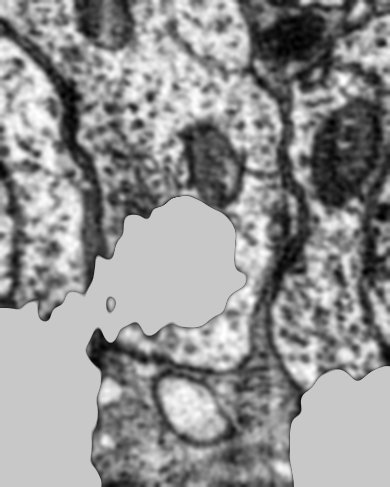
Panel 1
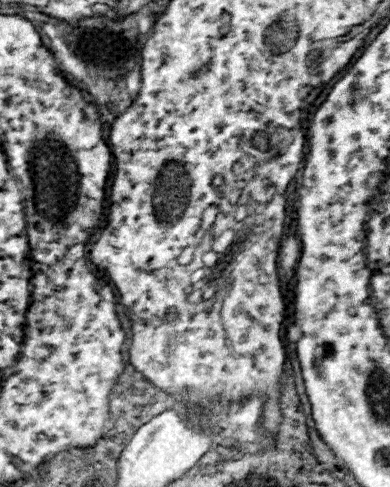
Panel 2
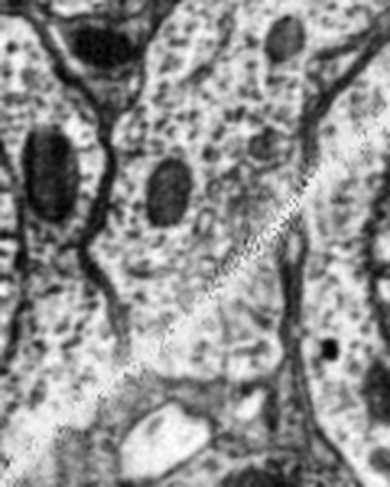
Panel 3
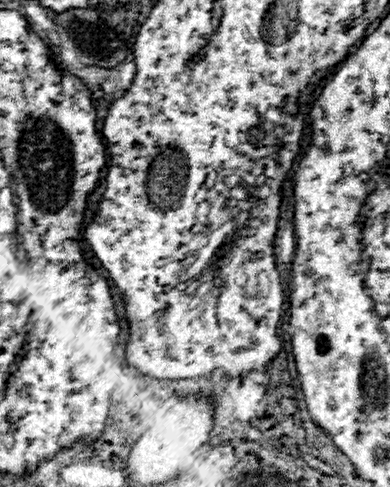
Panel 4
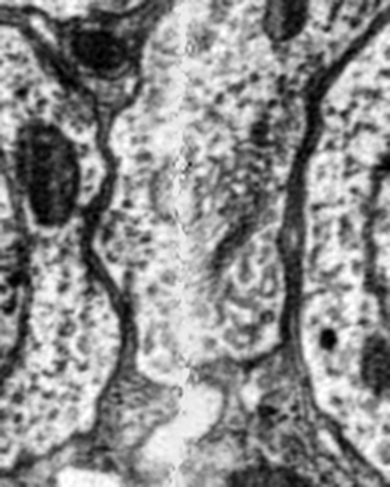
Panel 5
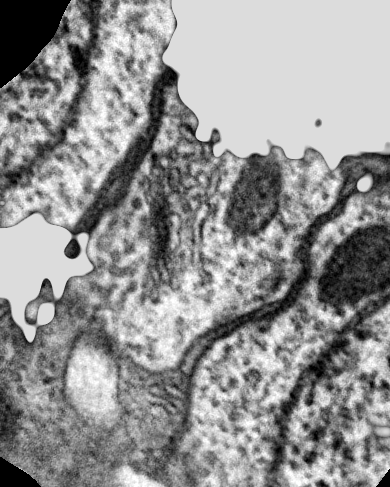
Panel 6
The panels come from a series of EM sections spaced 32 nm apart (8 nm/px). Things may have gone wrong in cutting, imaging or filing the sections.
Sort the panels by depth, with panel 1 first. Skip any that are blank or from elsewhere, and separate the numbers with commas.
1, 6, 5, 4, 3, 2

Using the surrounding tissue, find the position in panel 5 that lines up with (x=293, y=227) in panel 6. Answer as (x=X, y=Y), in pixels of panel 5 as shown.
(x=125, y=180)

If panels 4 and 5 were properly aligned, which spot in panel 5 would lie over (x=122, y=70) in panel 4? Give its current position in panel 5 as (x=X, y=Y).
(x=127, y=84)

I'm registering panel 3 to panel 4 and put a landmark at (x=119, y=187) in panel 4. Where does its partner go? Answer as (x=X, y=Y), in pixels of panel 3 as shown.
(x=121, y=195)

